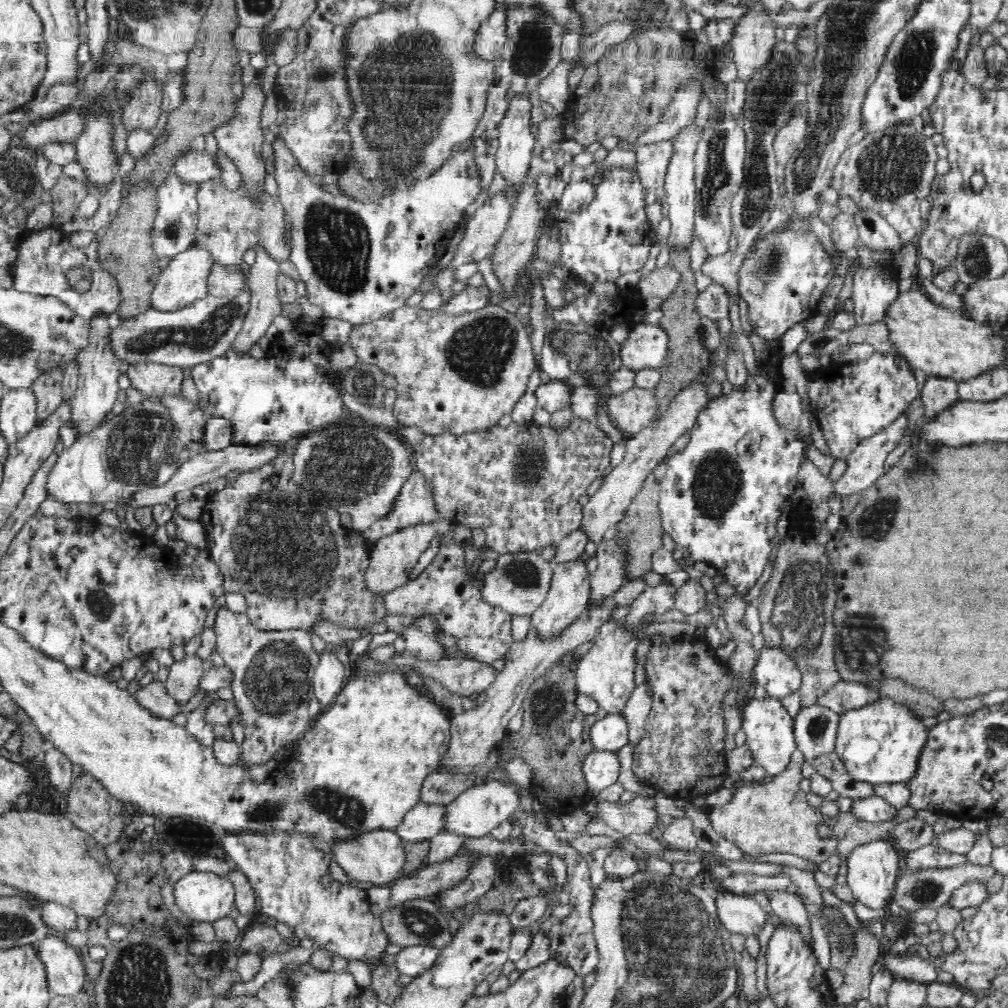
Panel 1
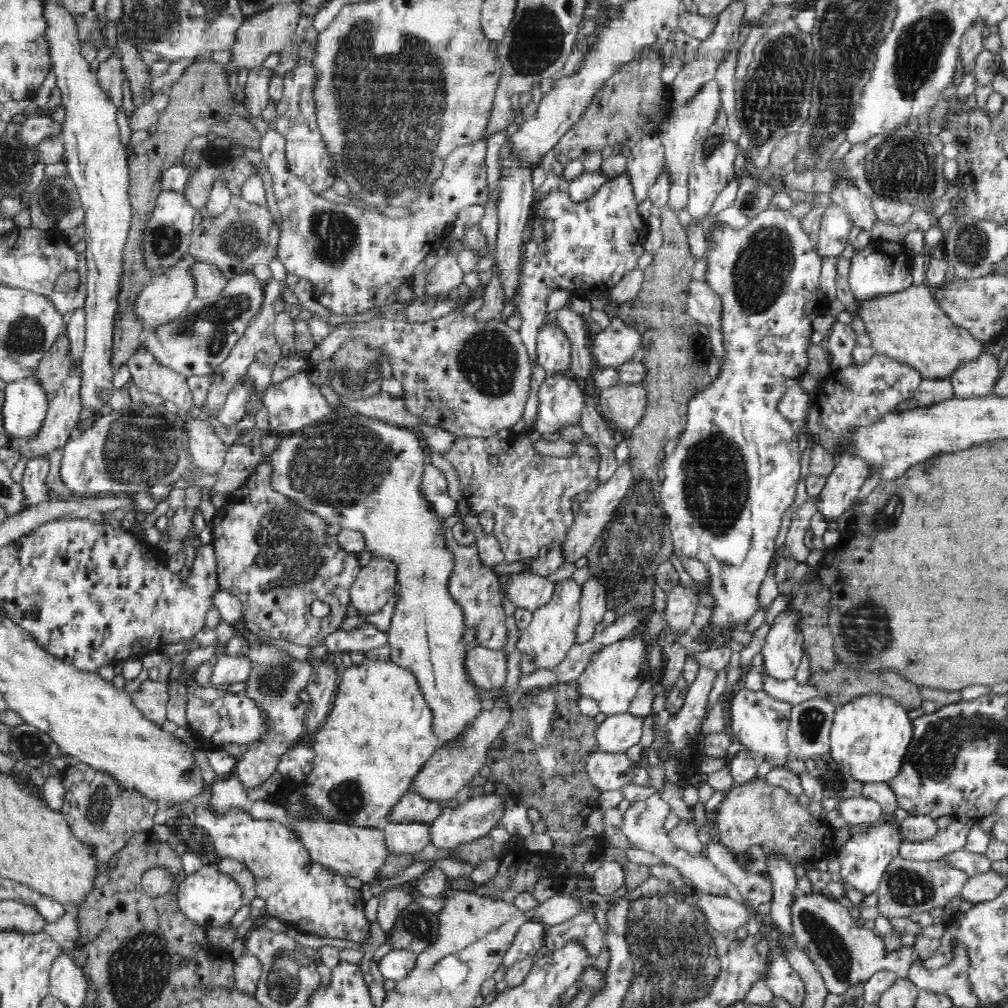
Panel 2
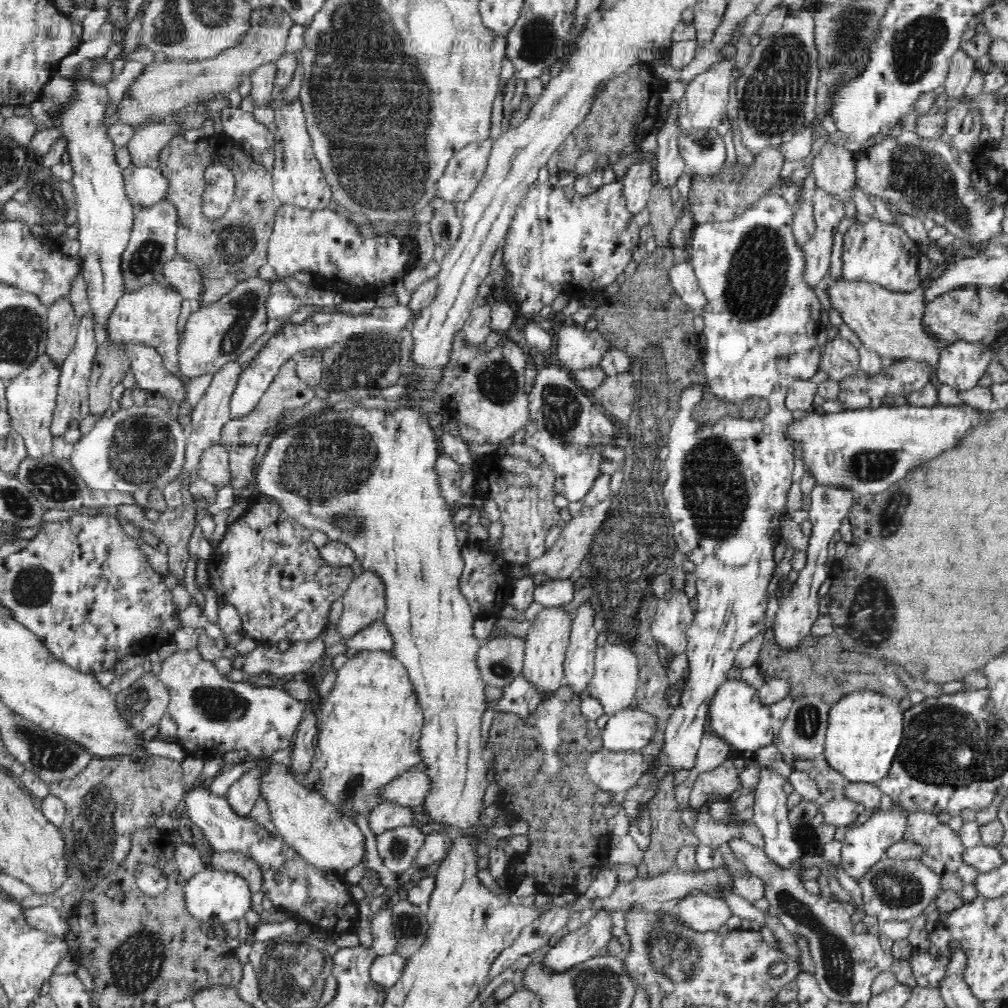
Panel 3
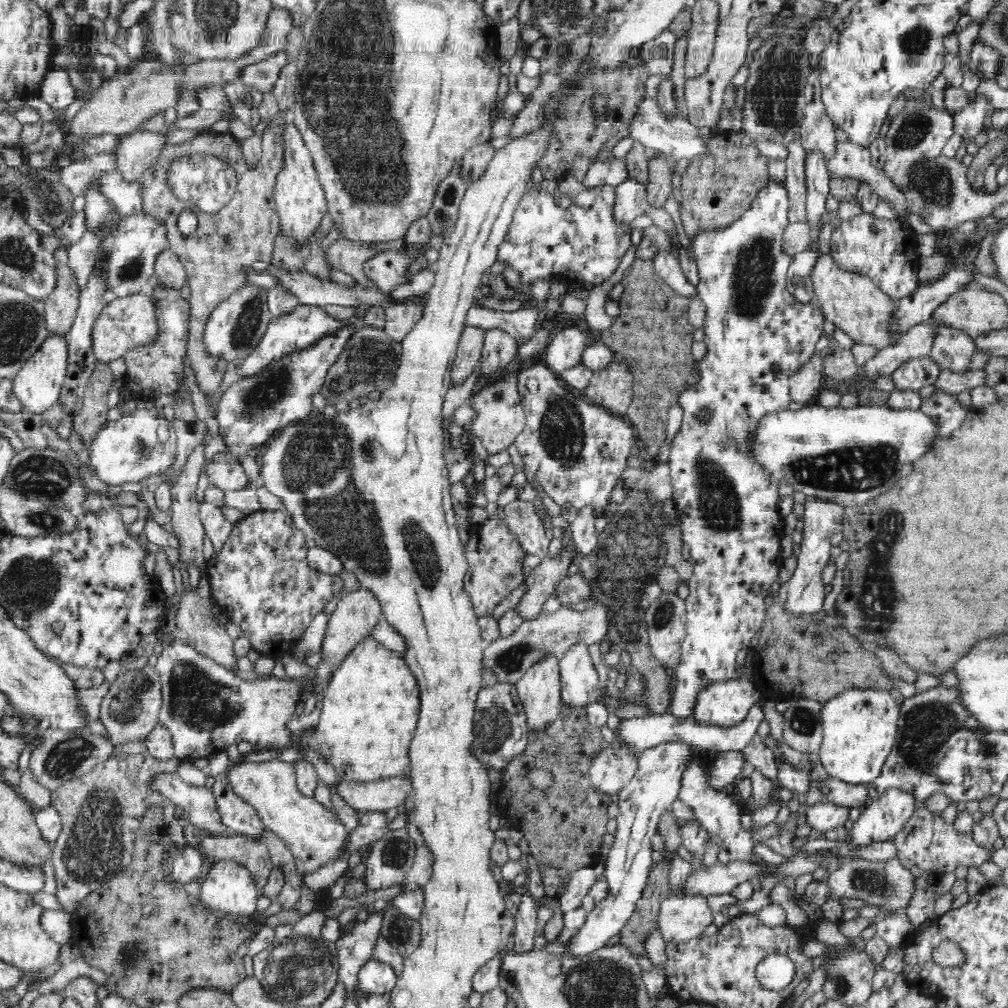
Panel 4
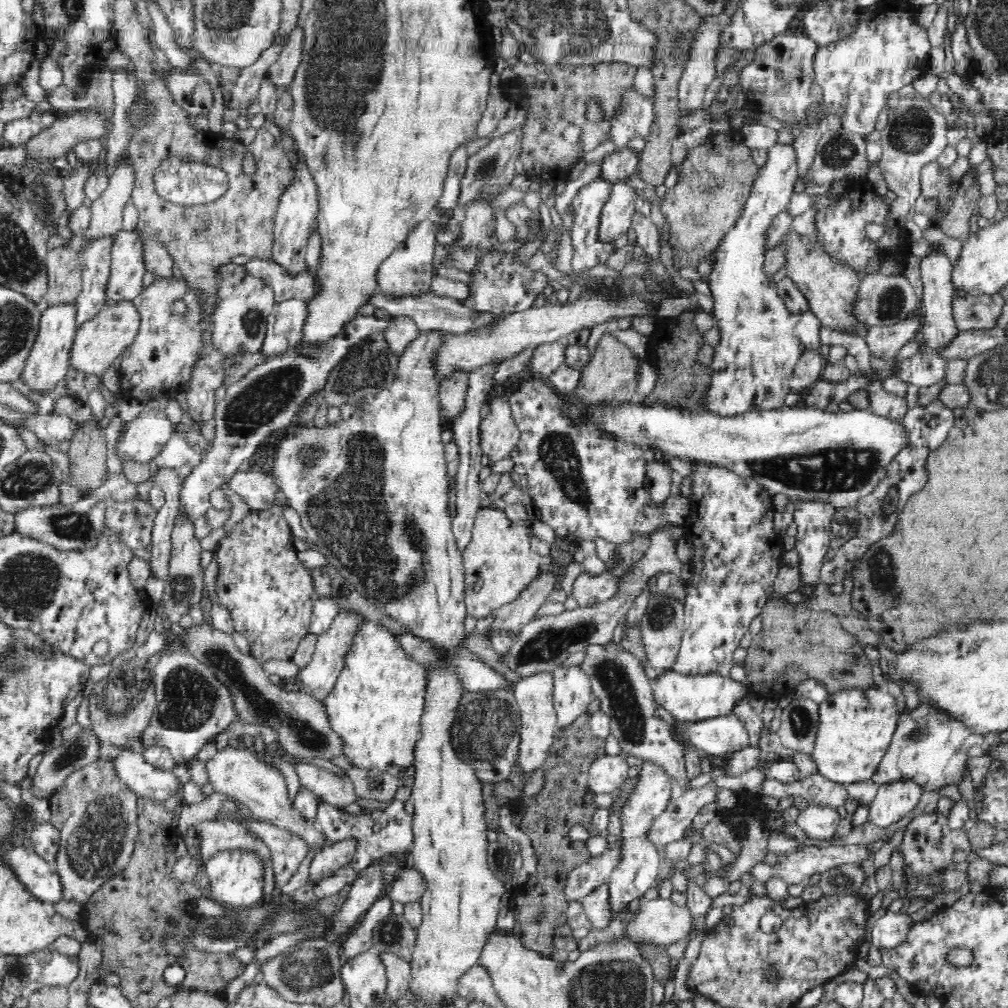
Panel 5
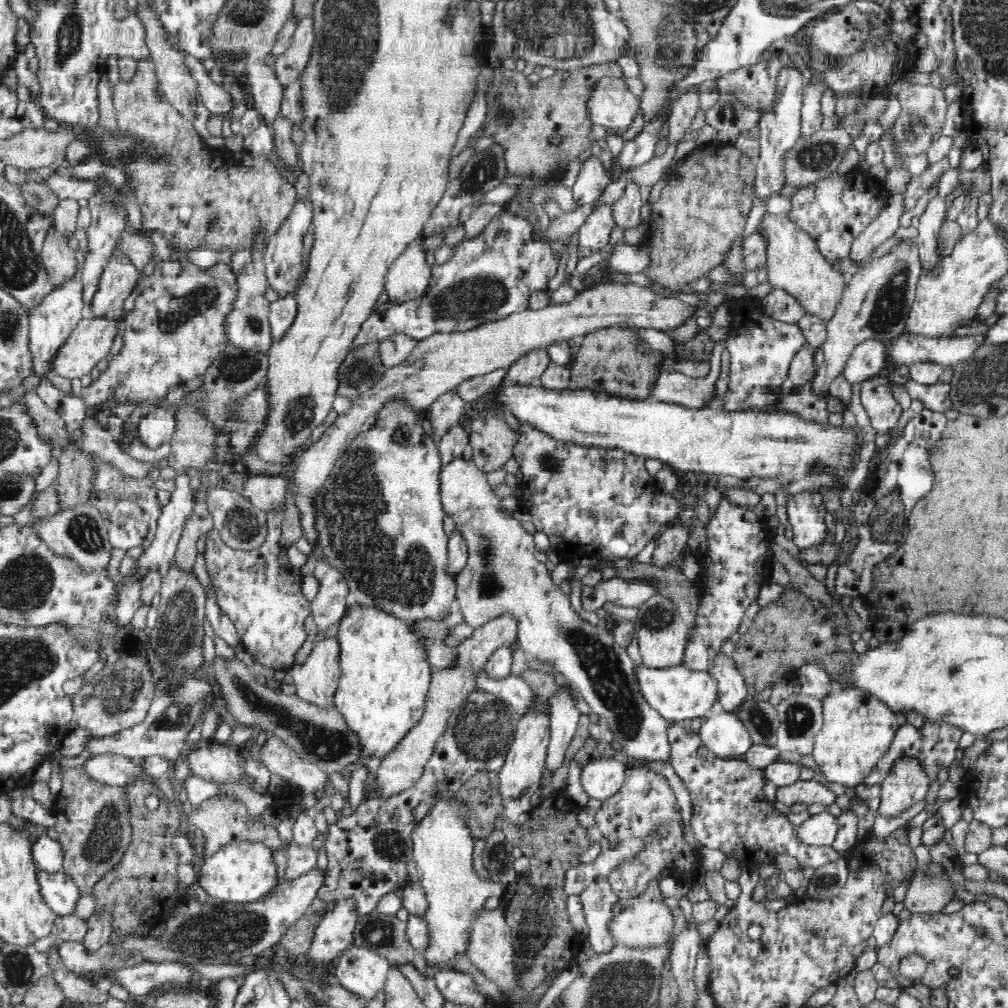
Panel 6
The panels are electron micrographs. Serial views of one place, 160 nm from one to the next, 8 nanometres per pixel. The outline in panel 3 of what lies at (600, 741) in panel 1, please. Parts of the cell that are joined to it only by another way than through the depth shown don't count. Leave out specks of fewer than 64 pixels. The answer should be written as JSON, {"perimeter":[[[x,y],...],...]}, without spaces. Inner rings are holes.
{"perimeter":[[[628,708],[609,715],[604,729],[601,730],[603,750],[626,752],[641,748],[655,733],[655,720],[642,709]]]}

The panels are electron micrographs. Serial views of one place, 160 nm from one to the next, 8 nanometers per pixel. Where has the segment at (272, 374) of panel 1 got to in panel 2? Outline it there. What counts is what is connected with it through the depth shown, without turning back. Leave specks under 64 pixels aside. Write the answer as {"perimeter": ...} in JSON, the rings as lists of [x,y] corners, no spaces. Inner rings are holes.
{"perimeter":[[[306,359],[304,366],[298,371],[282,380],[282,382],[274,382],[270,386],[266,386],[262,392],[256,392],[256,384],[253,378],[245,375],[239,380],[235,386],[250,386],[248,398],[246,398],[246,414],[258,414],[262,408],[268,412],[268,426],[270,433],[279,439],[290,436],[292,433],[302,431],[303,429],[314,426],[314,424],[327,419],[328,416],[334,414],[334,406],[324,398],[324,394],[320,392],[318,386],[314,386],[310,382],[311,361]]]}

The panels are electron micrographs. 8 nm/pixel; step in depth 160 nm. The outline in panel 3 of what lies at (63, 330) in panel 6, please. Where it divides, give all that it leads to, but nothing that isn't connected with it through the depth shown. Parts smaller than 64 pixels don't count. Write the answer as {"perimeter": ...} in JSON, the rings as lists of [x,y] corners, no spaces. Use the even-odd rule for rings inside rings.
{"perimeter":[[[44,354],[38,358],[29,369],[20,376],[7,382],[5,392],[7,400],[8,417],[10,417],[11,430],[16,430],[26,445],[27,457],[30,460],[42,460],[52,452],[52,435],[50,426],[56,408],[56,390],[61,371],[54,369],[54,363]]]}

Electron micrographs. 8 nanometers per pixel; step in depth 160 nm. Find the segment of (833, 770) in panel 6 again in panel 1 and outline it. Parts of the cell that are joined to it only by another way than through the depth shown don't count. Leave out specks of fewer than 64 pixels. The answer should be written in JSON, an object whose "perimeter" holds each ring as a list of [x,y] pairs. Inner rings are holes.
{"perimeter":[[[883,696],[874,704],[840,716],[835,752],[854,780],[872,785],[906,783],[918,772],[929,730],[906,705]]]}

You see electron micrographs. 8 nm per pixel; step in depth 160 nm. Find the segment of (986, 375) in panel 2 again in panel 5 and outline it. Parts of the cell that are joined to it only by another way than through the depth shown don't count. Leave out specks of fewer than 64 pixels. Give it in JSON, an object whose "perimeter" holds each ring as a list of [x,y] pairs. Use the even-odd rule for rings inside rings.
{"perimeter":[[[935,244],[934,250],[926,254],[917,262],[920,281],[922,282],[922,296],[920,307],[923,314],[922,334],[924,338],[923,351],[936,355],[942,355],[950,344],[956,340],[959,331],[953,317],[952,301],[955,293],[953,281],[953,265],[950,259],[942,251],[939,244]]]}

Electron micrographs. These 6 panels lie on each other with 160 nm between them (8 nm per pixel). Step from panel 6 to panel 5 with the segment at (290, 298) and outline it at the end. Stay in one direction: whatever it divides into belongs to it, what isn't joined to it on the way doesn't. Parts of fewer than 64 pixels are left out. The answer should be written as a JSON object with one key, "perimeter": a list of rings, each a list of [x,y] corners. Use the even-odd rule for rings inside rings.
{"perimeter":[[[298,299],[275,303],[268,315],[262,355],[274,358],[300,346],[308,320],[308,304]]]}

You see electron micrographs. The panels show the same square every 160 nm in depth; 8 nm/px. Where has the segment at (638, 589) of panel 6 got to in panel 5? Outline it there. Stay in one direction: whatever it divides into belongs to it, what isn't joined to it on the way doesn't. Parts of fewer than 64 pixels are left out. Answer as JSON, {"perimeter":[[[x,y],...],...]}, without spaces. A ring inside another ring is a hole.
{"perimeter":[[[583,571],[580,576],[576,576],[571,594],[580,607],[589,607],[611,599],[617,588],[618,578],[608,571],[599,575],[590,575]]]}

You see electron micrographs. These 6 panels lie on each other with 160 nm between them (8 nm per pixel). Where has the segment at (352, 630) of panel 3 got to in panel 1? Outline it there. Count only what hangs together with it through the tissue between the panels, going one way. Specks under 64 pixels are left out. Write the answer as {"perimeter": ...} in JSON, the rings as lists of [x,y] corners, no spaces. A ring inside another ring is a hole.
{"perimeter":[[[438,520],[403,526],[392,534],[377,538],[372,543],[370,566],[366,572],[366,583],[374,593],[388,594],[397,586],[402,586],[416,568],[420,556],[430,548],[432,540],[438,536]]]}

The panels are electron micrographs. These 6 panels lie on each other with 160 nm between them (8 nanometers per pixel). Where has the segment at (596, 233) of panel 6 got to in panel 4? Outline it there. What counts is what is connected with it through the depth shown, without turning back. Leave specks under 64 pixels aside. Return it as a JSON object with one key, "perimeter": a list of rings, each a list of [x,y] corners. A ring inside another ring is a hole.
{"perimeter":[[[626,179],[615,187],[615,191],[614,217],[619,223],[632,223],[634,218],[648,214],[646,185],[636,179]]]}

